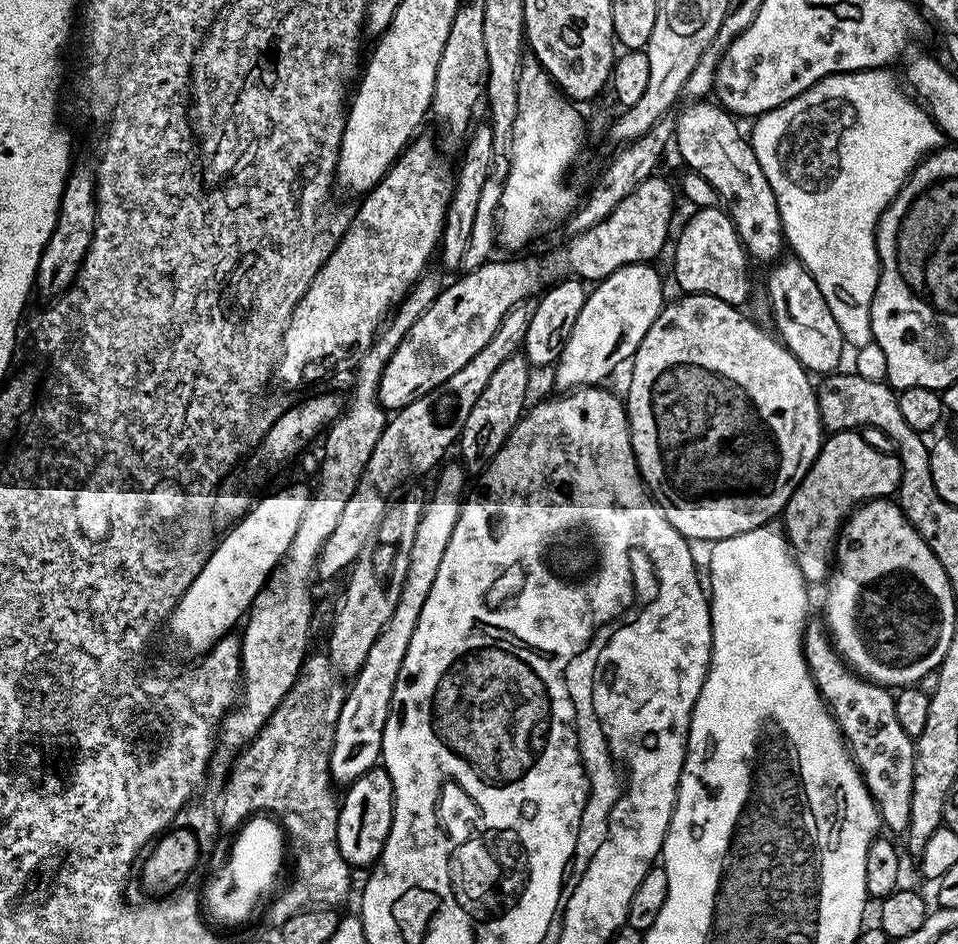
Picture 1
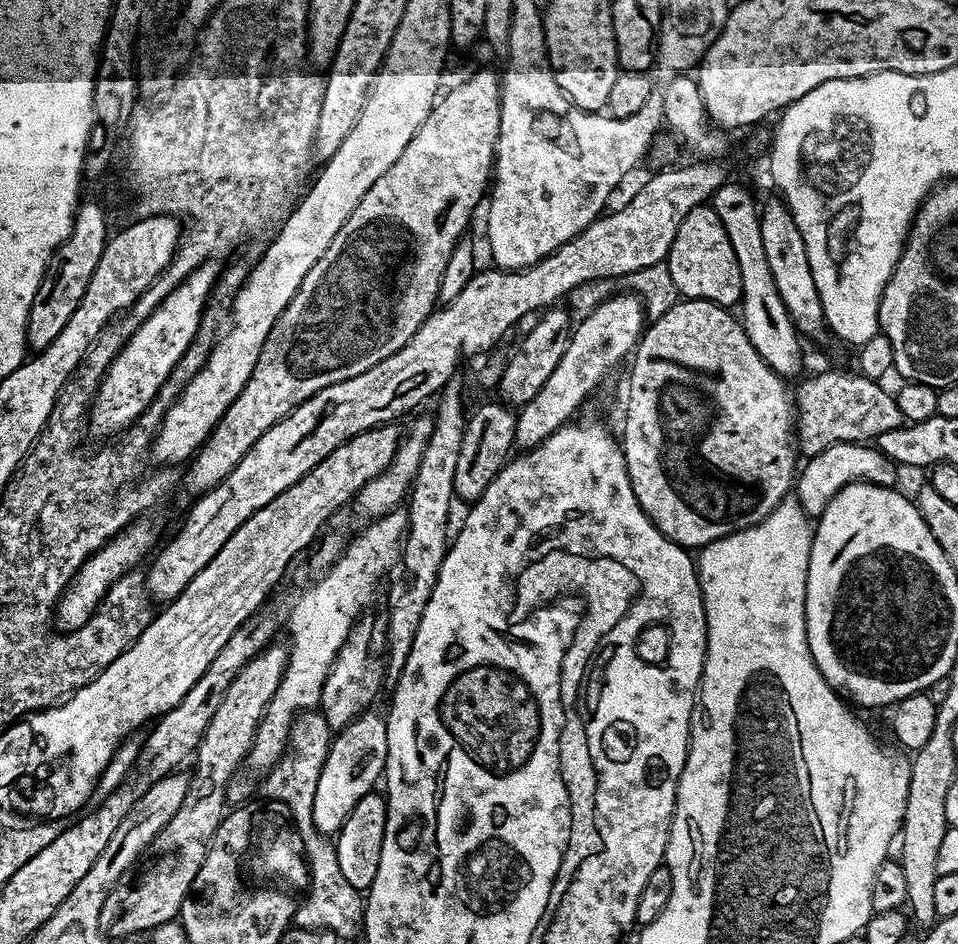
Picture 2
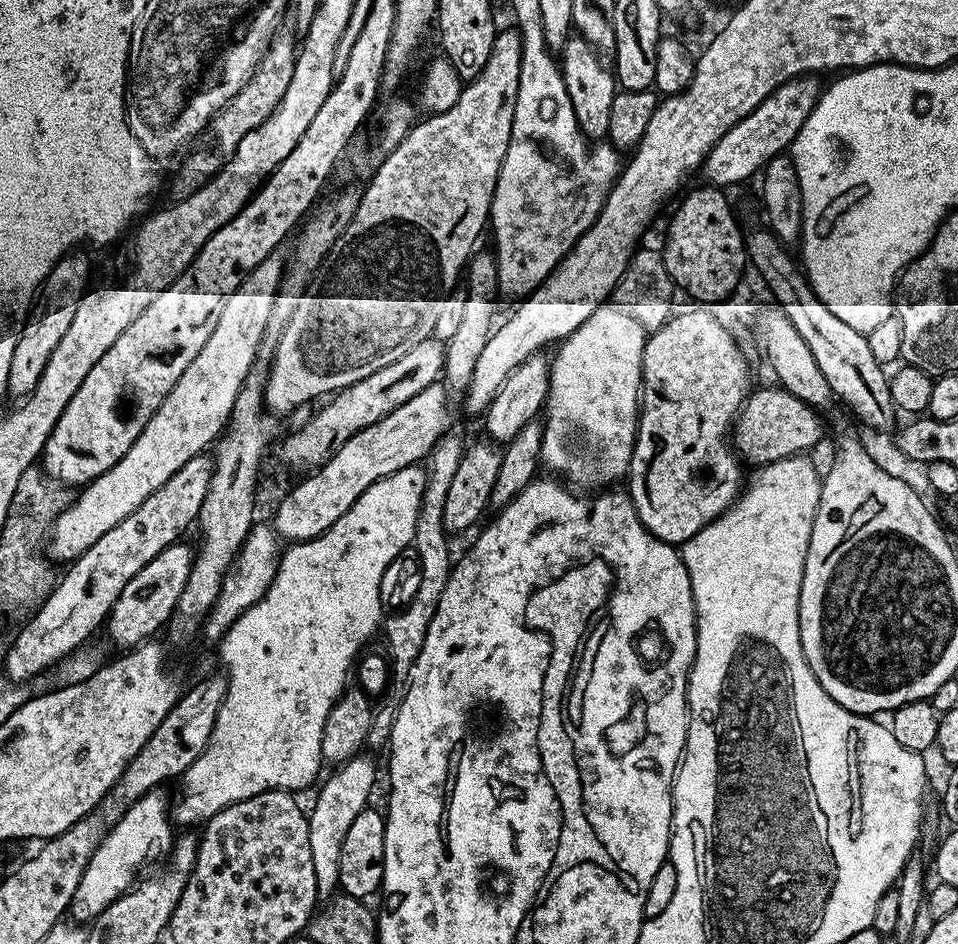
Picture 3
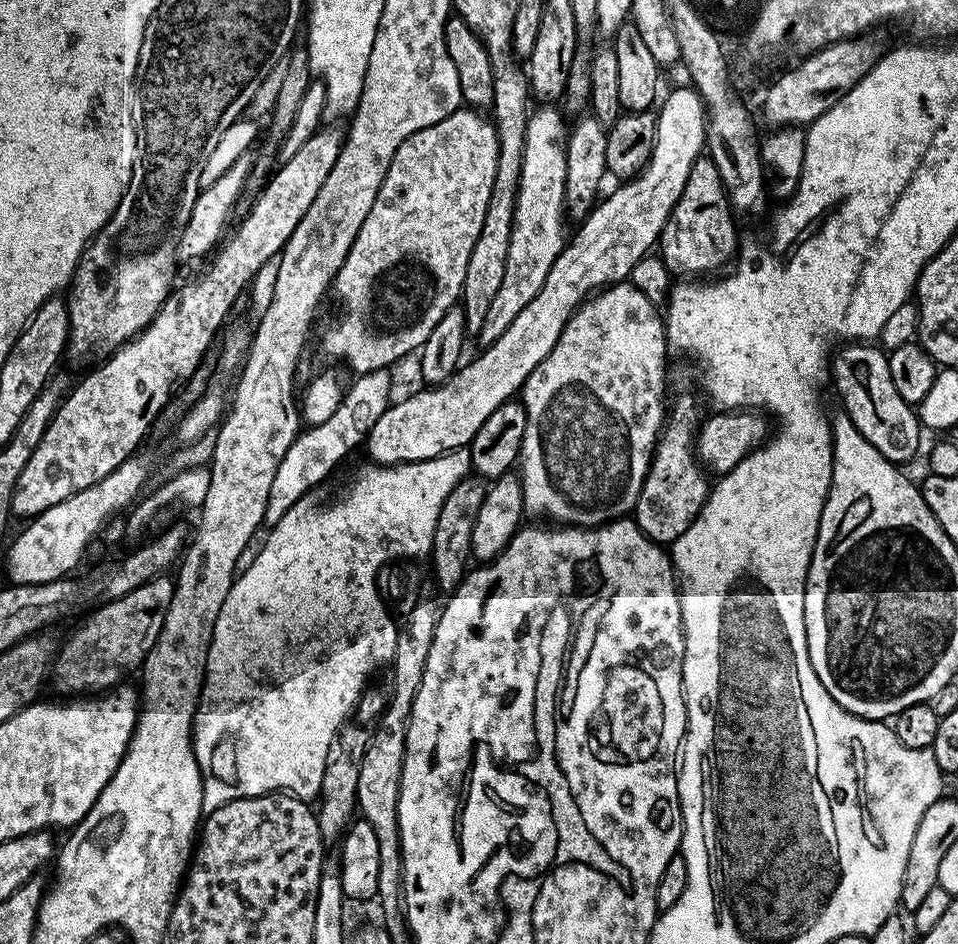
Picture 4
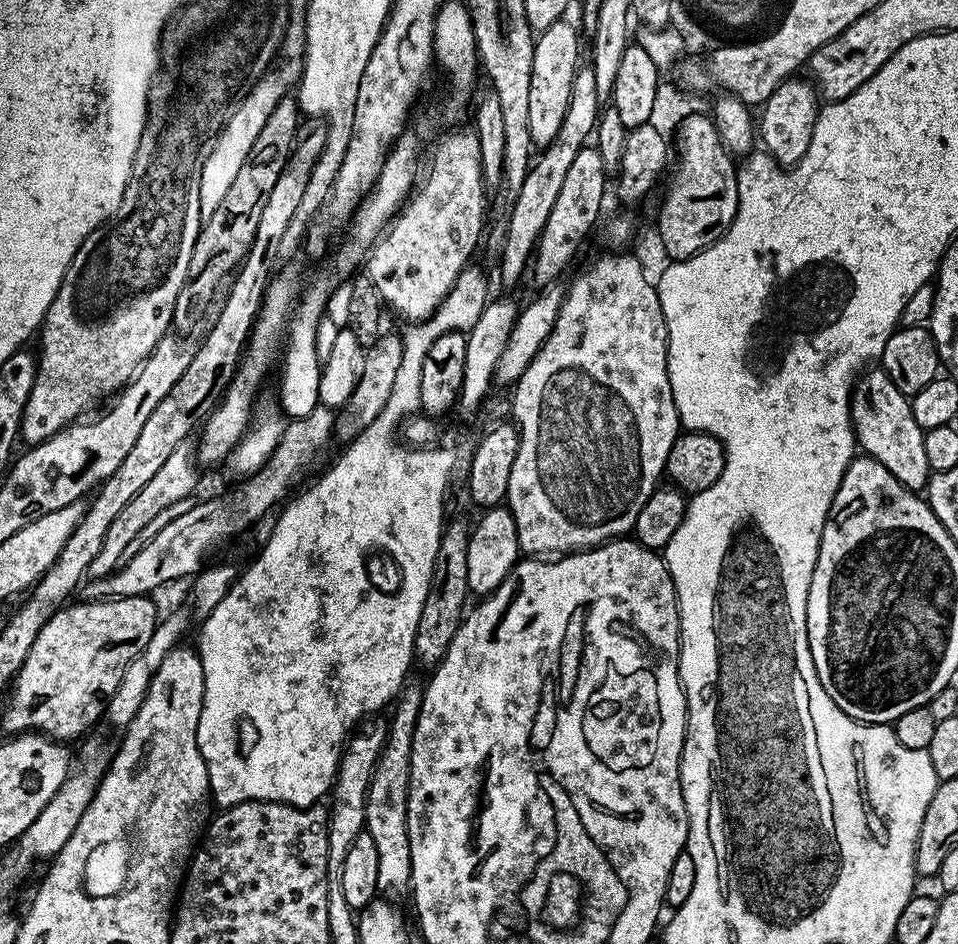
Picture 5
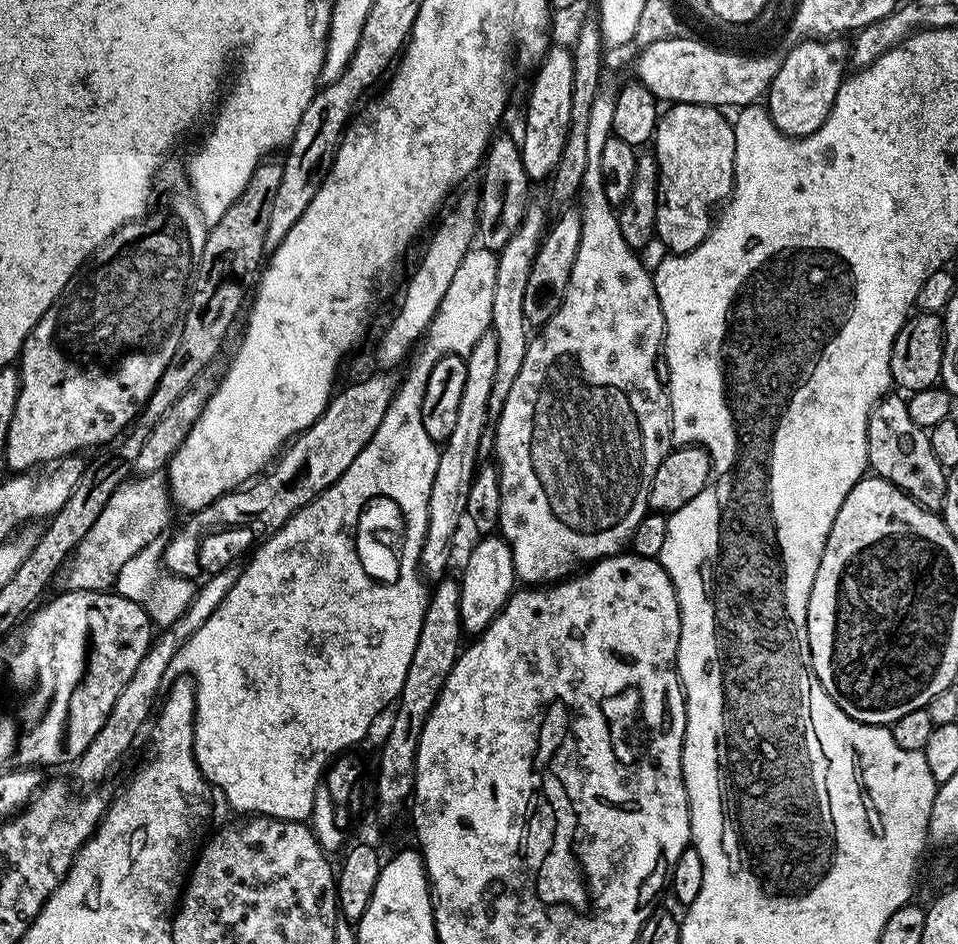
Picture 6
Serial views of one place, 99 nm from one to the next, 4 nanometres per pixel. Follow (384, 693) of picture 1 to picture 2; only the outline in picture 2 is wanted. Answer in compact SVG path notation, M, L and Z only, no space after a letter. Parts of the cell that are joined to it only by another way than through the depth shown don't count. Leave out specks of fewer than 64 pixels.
M375 710L364 712L350 726L339 729L328 747L322 774L318 774L318 787L314 789L314 826L326 837L335 837L340 827L350 818L350 810L358 806L365 794L381 783L388 743L386 742L387 719Z

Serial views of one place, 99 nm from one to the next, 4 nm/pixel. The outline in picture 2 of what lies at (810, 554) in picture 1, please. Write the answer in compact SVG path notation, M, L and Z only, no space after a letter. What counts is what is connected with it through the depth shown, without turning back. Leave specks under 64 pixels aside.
M840 441L831 444L818 455L809 457L803 463L794 484L794 494L809 517L818 518L822 510L829 504L830 498L847 484L865 482L884 487L895 485L897 467L895 461L883 457L874 448L870 448L862 456L862 448L863 445L857 441Z

